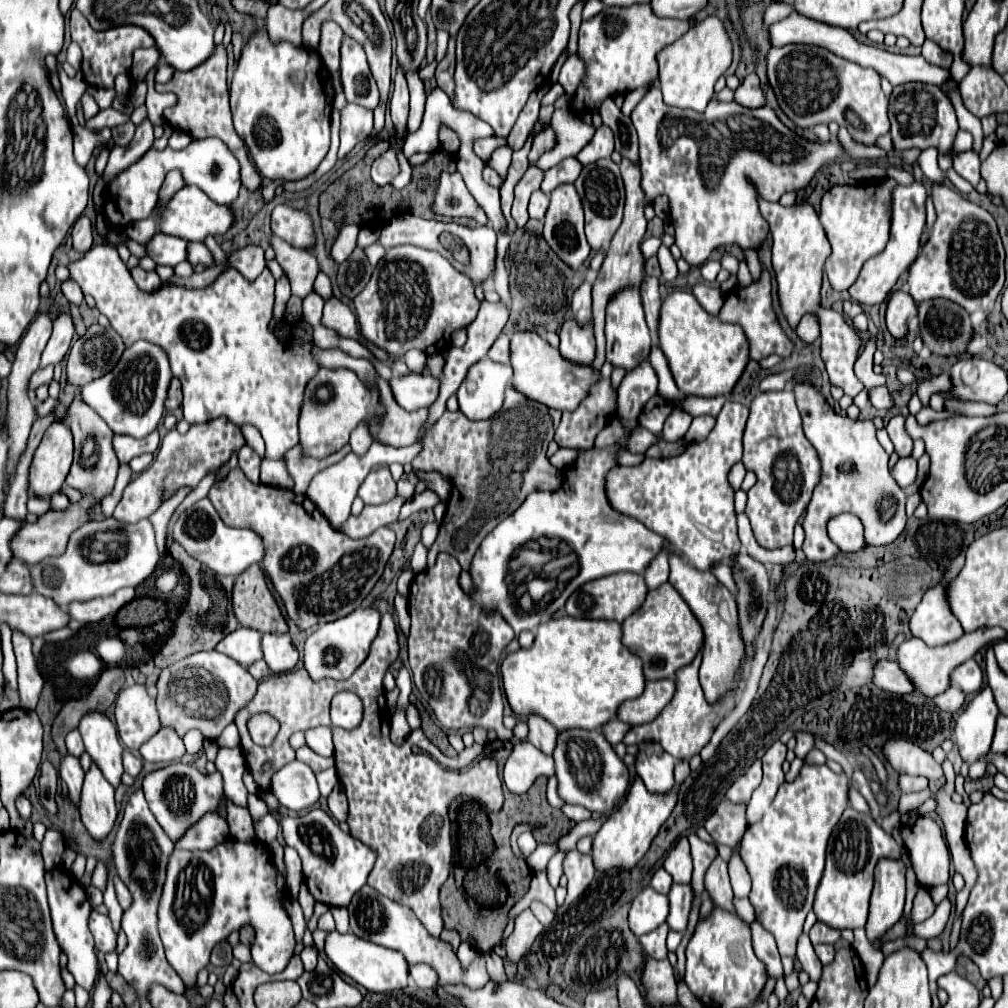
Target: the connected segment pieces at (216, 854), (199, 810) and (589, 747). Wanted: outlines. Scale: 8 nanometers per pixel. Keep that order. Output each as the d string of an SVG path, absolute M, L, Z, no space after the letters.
M230 837L226 843L220 843L218 847L210 851L176 849L168 863L166 883L164 883L164 891L160 899L160 909L158 909L158 929L160 929L164 949L166 949L166 959L174 967L174 971L182 977L188 989L196 987L198 971L208 965L212 947L218 941L226 939L232 931L238 931L244 923L250 923L255 931L254 943L250 950L254 964L270 975L280 973L290 961L290 957L294 955L296 939L294 939L292 923L278 899L276 871L274 871L266 845L258 841L242 843Z
M172 763L162 769L146 773L142 787L150 811L154 813L156 821L174 843L180 841L186 835L186 831L194 827L206 813L218 811L224 799L222 775L218 771L212 775L204 775L194 765L186 765L186 763Z
M586 729L560 731L554 749L554 763L556 763L558 795L562 797L564 803L582 805L588 811L604 813L614 811L628 793L630 787L628 767L616 755L614 747L606 741L606 737L600 731L586 731Z

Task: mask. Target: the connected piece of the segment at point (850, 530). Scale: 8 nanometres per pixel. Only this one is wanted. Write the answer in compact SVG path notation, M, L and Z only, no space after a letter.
M842 513L836 519L828 523L828 535L832 535L832 541L844 551L862 551L866 547L864 539L864 525L856 515Z

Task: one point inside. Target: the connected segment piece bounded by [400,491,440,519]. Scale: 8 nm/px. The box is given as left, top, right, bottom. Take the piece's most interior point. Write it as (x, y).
(428, 500)

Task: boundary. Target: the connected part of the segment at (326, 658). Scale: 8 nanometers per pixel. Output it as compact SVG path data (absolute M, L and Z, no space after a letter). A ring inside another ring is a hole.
M360 607L354 613L324 623L322 627L318 627L304 645L304 667L308 671L308 675L312 679L324 679L324 677L332 677L332 679L348 679L356 667L368 657L370 645L378 635L378 627L380 627L380 611L378 607Z

